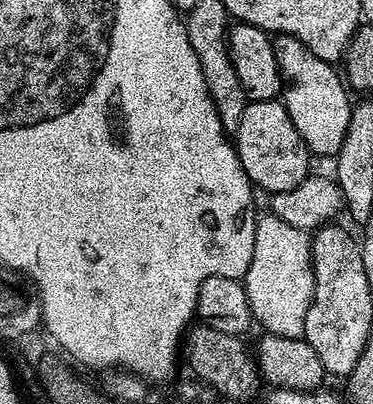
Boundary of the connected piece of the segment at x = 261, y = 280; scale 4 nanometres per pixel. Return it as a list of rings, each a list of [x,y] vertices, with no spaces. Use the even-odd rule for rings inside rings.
[[[270,212],[260,213],[255,224],[255,243],[253,244],[253,260],[241,281],[249,298],[252,319],[264,327],[266,333],[290,338],[303,337],[305,316],[309,312],[309,304],[315,287],[315,273],[311,263],[312,235],[301,228],[293,228],[293,224],[285,224],[278,216]]]

